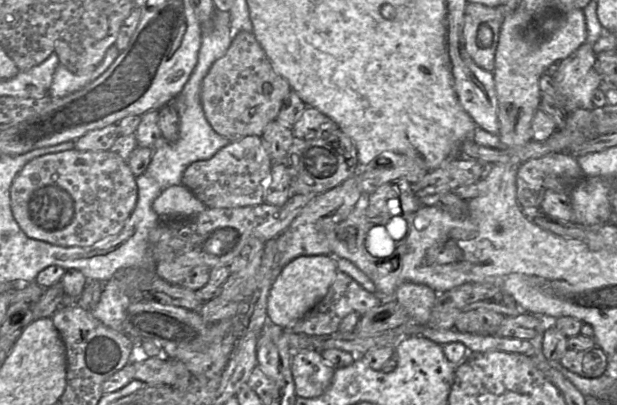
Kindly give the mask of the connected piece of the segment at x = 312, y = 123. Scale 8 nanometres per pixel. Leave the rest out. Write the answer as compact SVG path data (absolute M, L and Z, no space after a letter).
M307 106L301 118L292 127L296 139L324 139L339 129L339 126L316 108Z

